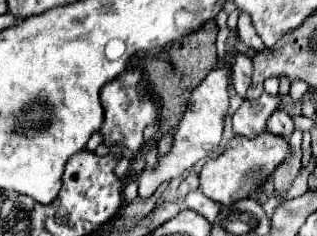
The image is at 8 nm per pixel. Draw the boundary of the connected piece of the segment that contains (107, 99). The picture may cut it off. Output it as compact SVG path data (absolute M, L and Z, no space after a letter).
M123 71L117 79L107 83L101 89L101 103L105 109L105 121L101 127L101 135L107 145L125 145L129 151L137 153L143 147L143 131L151 125L155 125L157 119L157 107L151 103L149 95L145 93L141 85L141 71Z

